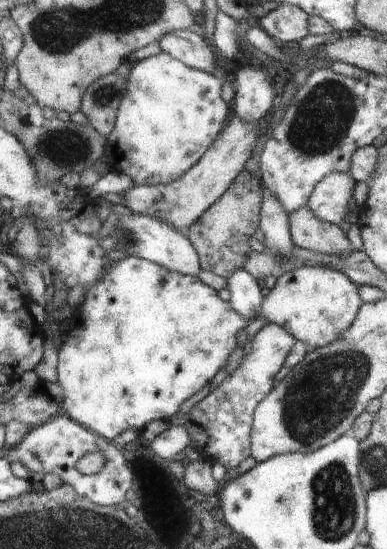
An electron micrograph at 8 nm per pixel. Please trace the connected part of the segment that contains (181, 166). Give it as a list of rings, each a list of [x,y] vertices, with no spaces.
[[[164,51],[134,61],[114,127],[104,139],[106,164],[128,175],[134,185],[167,184],[182,177],[225,126],[228,104],[220,96],[225,79],[190,67]]]

